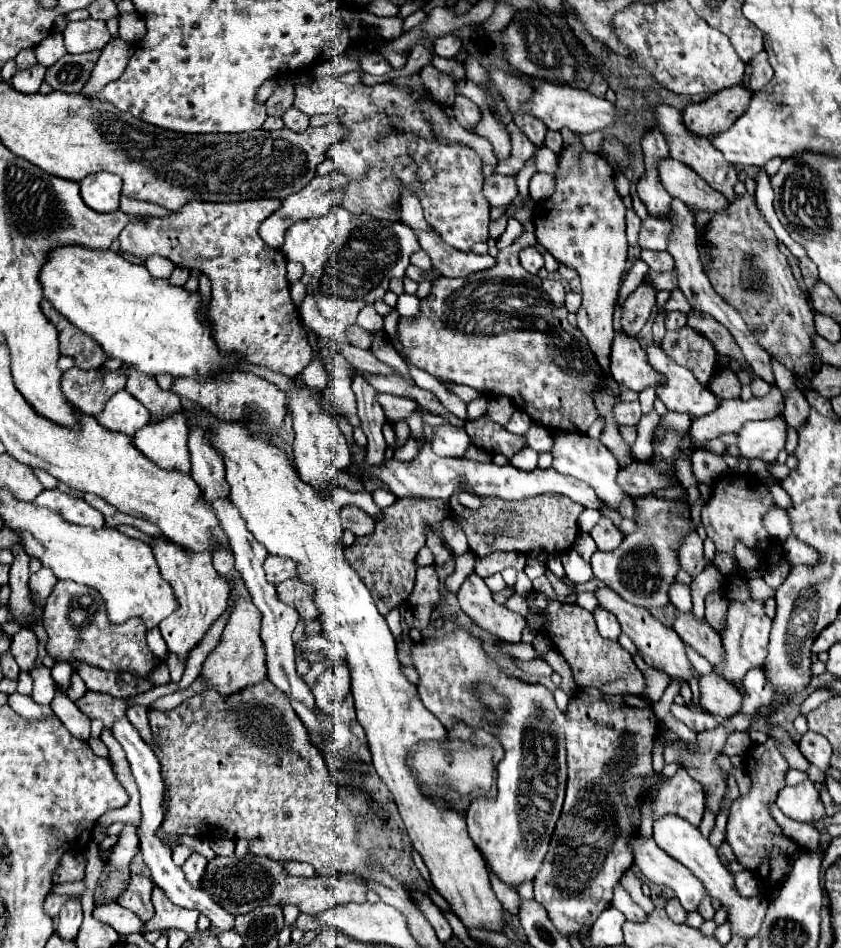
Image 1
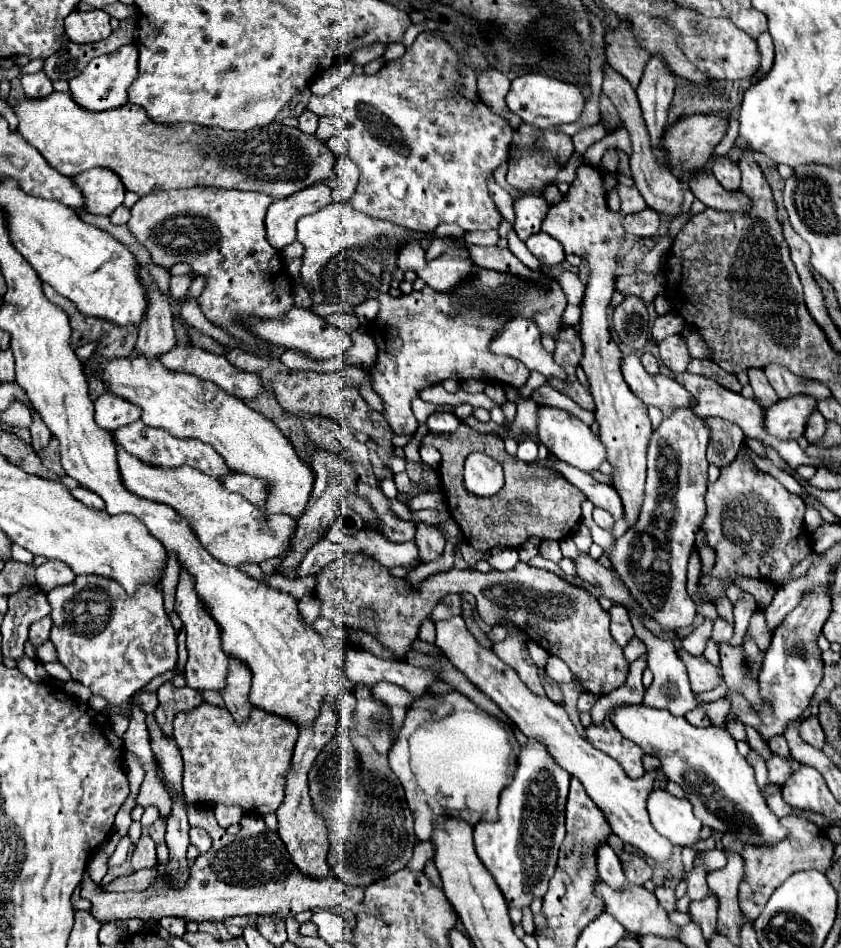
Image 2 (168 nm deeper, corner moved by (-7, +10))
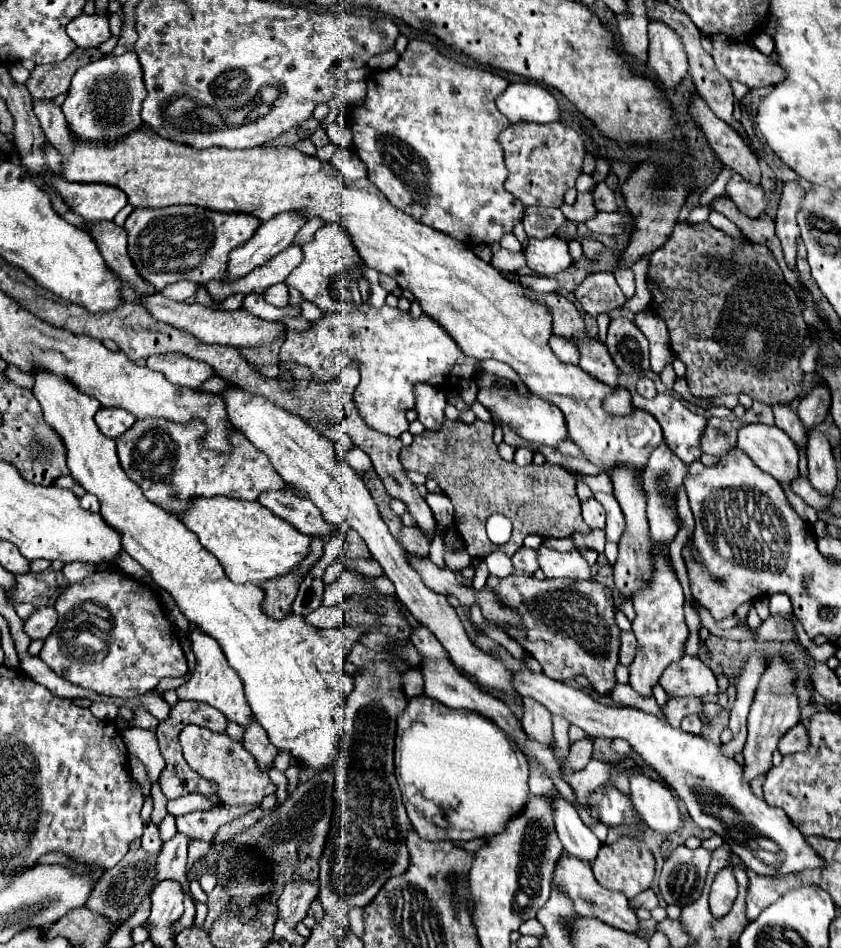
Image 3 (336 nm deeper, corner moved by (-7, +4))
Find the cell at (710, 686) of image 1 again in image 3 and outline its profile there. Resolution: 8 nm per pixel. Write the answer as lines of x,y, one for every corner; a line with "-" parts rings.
684,655
680,661
672,663
660,677
660,685
670,695
712,695
718,691
716,677
708,665
698,657

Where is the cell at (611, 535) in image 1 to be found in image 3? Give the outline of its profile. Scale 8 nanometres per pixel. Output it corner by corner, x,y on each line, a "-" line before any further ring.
592,497
586,503
582,503
582,517
590,529
604,529
606,525
606,513
604,507

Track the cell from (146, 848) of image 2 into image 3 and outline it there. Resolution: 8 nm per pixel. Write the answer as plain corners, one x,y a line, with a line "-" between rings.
150,819
144,823
142,849
148,851
148,853
158,853
162,849
162,841
160,841
160,835
158,835
158,827

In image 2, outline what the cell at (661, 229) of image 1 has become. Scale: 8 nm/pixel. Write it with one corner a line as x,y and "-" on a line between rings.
646,207
640,213
624,215
622,227
624,227
626,233
636,235
636,237
652,237
652,235
656,235
658,223
660,223
658,213
654,209
650,209
650,207

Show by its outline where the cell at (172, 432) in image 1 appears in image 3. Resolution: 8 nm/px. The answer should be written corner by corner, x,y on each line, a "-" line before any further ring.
140,419
124,435
116,437
118,459
126,475
138,483
146,499
162,509
182,511
192,497
226,495
246,501
256,501
264,491
286,487
268,457
258,451
244,433
236,435
236,453
220,455
200,447
198,439
204,433
204,423
198,419
192,425
178,425
166,419

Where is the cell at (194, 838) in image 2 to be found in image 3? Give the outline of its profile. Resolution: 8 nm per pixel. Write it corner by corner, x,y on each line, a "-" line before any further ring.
216,807
212,811
194,811
182,817
176,817
176,827
178,831
182,831
184,835
192,837
192,839
200,839
206,843
214,841
214,835
218,831
220,825
230,823
236,817
242,817
246,811
246,807

